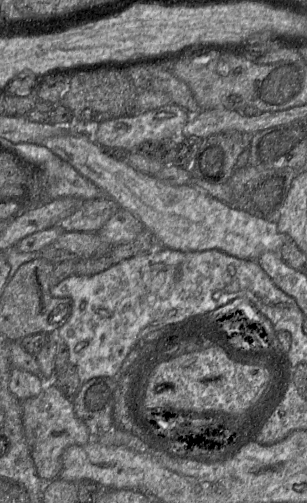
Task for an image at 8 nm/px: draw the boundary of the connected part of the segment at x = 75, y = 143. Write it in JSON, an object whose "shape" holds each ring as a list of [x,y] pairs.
{"shape":[[[61,134],[45,139],[42,145],[93,182],[103,196],[135,215],[153,233],[158,247],[183,252],[219,250],[240,259],[257,260],[264,252],[279,252],[289,240],[278,232],[276,223],[225,204],[191,184],[172,186],[135,170],[108,155],[90,134]]]}

